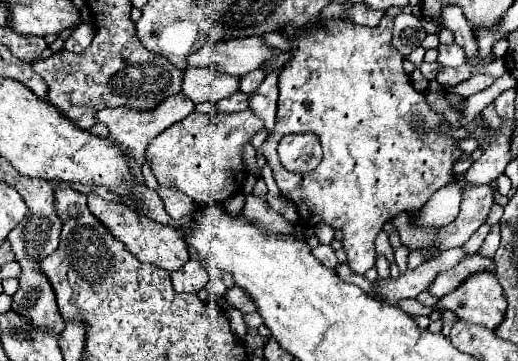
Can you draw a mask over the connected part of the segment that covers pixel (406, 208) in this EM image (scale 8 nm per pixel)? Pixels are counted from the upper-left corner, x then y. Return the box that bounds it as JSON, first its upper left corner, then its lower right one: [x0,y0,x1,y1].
[261,16,461,274]

